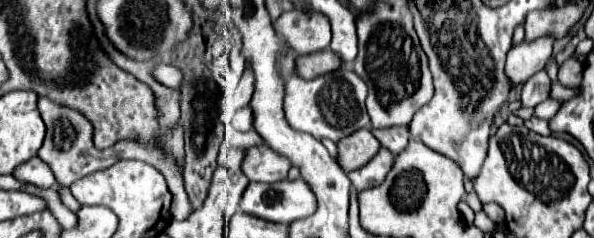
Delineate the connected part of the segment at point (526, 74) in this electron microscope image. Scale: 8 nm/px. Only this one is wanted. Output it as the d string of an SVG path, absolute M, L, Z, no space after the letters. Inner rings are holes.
M540 38L538 42L522 42L518 46L512 46L504 70L512 88L524 84L536 72L544 70L552 54L552 42L552 38Z

